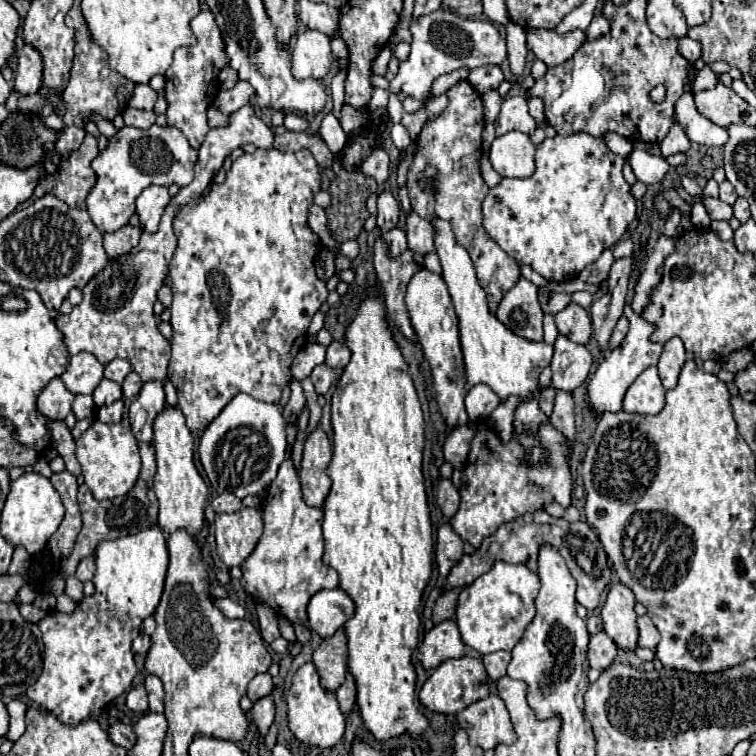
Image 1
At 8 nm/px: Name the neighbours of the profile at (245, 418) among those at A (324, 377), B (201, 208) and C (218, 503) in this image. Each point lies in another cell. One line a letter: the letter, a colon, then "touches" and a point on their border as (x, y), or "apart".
A: apart
B: touches (231, 399)
C: touches (231, 493)

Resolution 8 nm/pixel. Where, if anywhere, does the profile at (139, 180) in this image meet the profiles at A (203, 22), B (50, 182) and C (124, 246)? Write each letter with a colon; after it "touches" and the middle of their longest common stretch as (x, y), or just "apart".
A: touches (183, 135)
B: touches (96, 178)
C: touches (116, 229)

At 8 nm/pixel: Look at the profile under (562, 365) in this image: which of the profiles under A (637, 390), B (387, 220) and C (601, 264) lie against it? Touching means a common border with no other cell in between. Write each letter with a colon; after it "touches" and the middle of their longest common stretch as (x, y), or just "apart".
A: apart
B: apart
C: apart

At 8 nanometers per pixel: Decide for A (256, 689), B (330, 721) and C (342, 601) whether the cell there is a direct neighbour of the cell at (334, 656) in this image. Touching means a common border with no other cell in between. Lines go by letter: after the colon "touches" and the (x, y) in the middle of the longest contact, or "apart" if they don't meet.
A: apart
B: touches (320, 678)
C: touches (333, 634)

